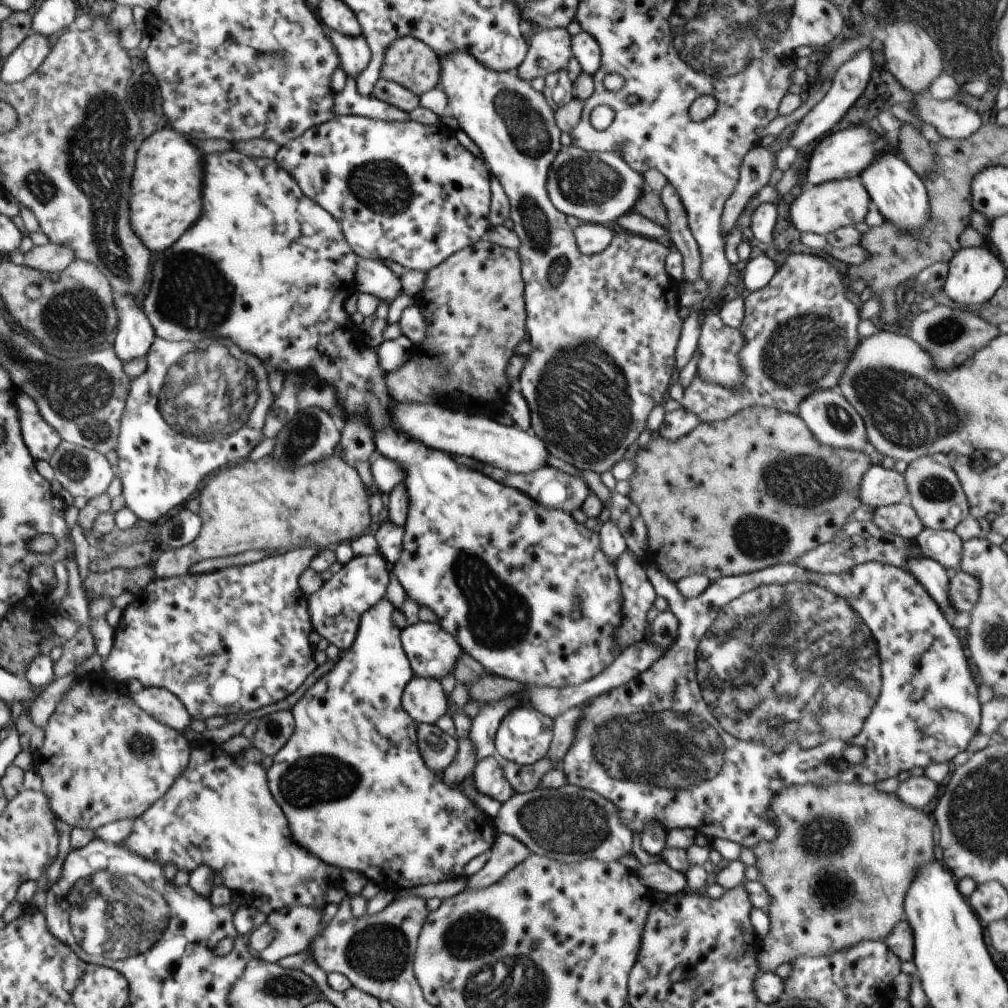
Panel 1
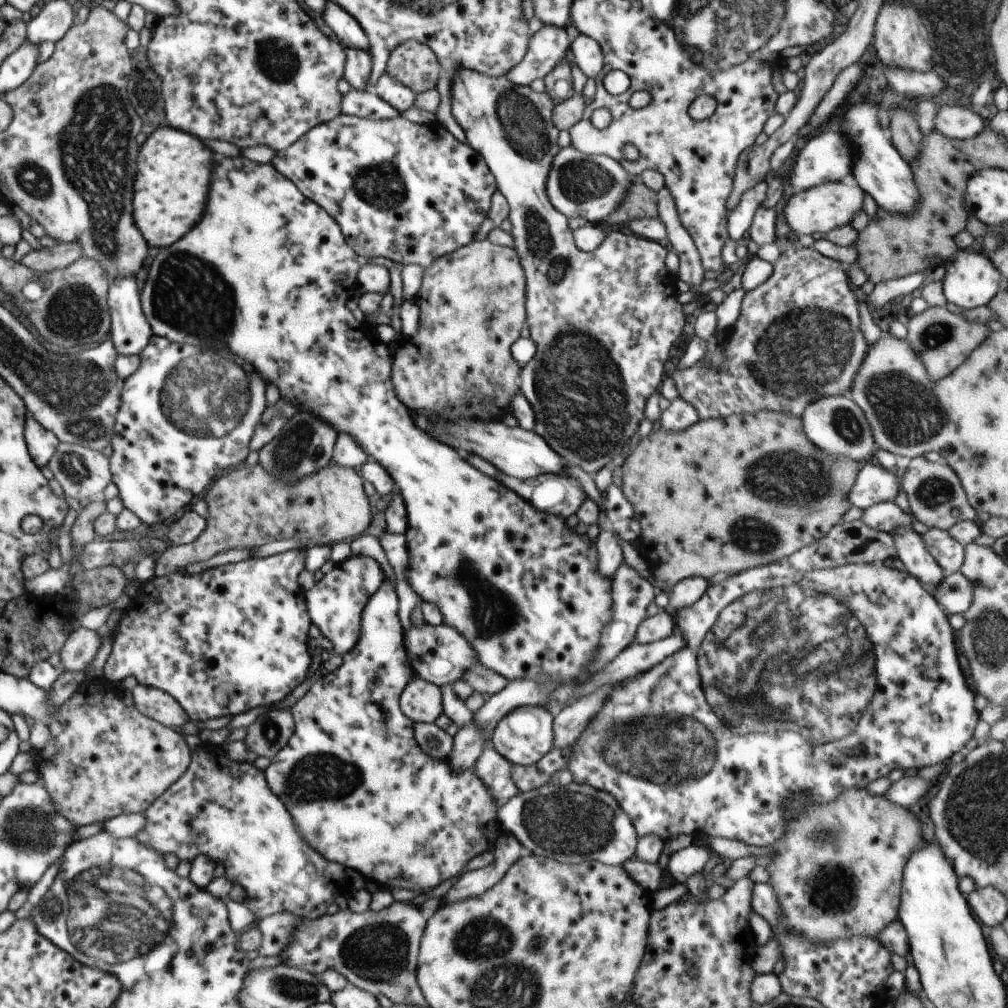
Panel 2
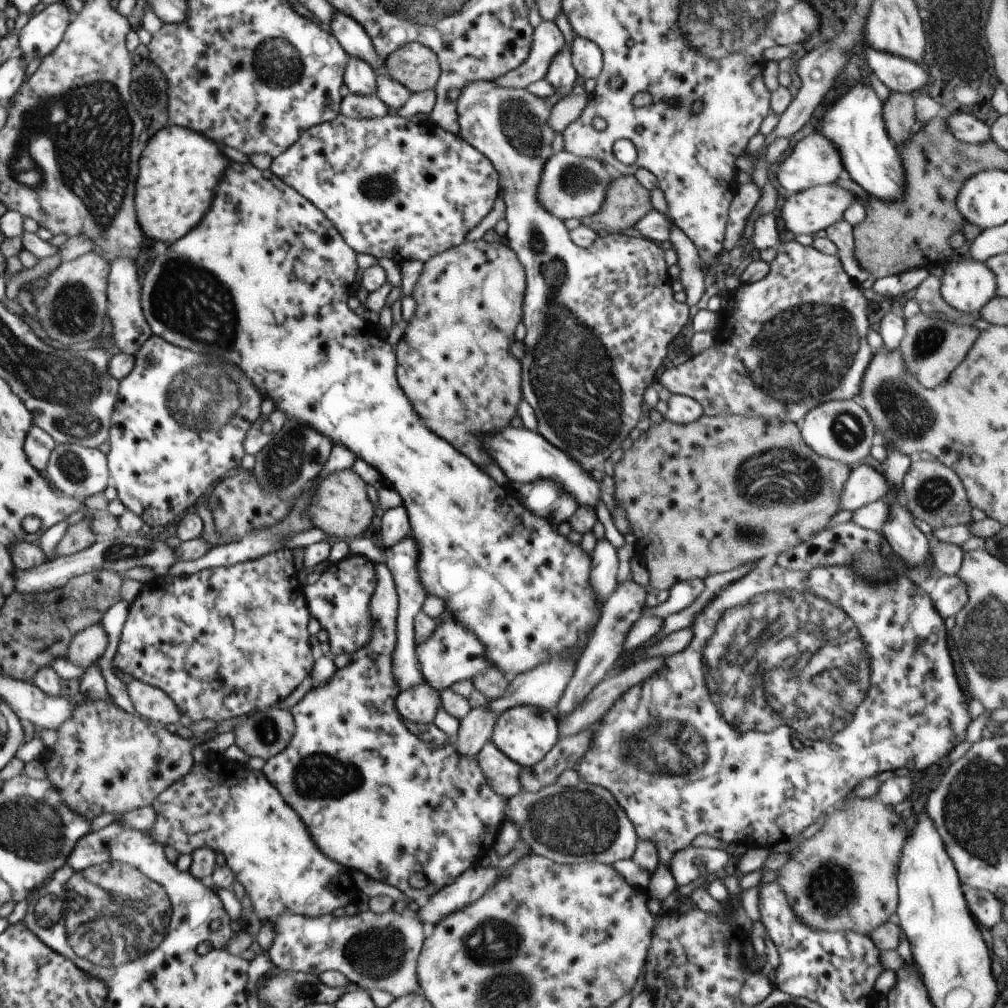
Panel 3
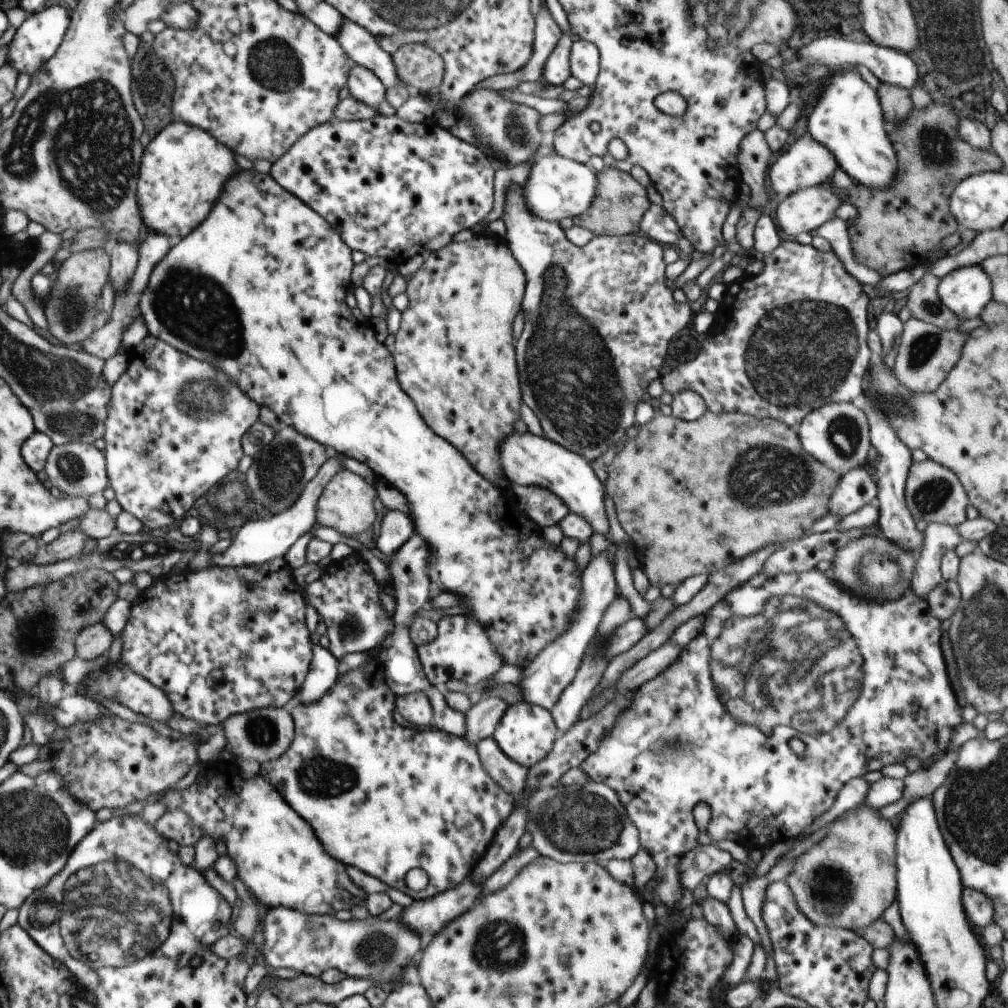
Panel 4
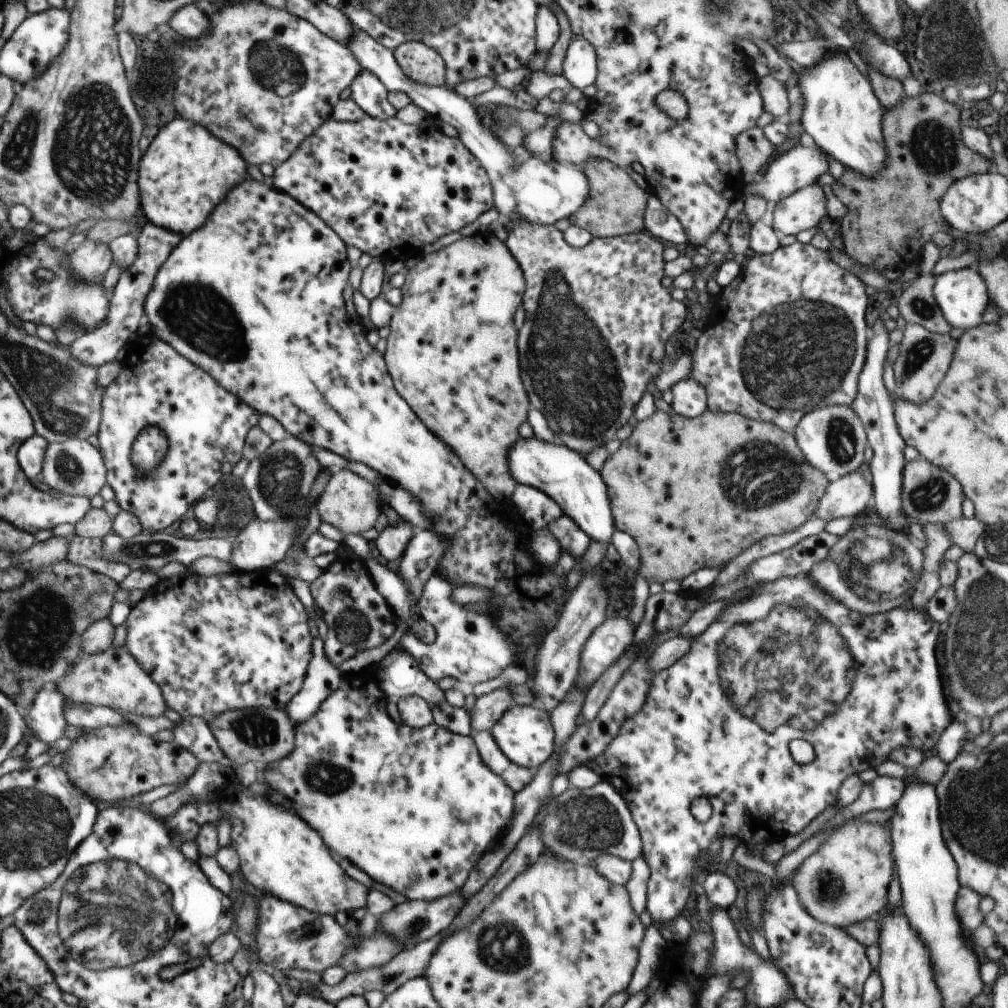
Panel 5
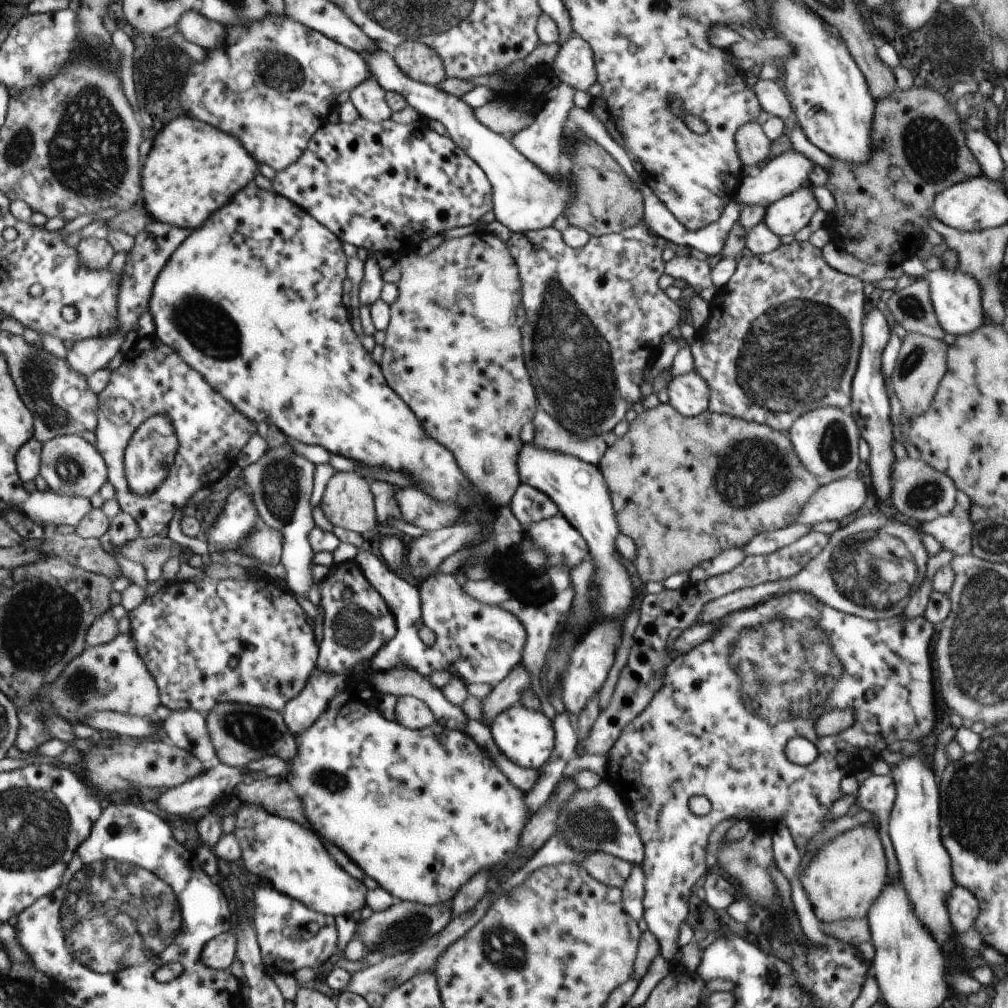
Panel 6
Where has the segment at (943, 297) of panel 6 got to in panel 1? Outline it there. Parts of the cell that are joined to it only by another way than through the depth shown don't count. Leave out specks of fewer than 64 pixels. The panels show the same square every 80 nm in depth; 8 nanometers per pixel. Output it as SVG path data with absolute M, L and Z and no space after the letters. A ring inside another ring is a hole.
M975 246L961 248L949 262L949 273L947 281L942 290L950 297L952 305L966 304L976 306L989 301L996 291L1006 282L1006 269L1002 262L987 247Z

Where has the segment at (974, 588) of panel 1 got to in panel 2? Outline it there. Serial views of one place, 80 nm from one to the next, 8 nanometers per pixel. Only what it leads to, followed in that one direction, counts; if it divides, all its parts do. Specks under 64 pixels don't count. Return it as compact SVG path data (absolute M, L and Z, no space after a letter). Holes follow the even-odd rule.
M961 572L946 574L940 584L930 586L920 581L924 590L940 604L943 610L950 615L962 614L972 606L974 590L972 582L968 581Z

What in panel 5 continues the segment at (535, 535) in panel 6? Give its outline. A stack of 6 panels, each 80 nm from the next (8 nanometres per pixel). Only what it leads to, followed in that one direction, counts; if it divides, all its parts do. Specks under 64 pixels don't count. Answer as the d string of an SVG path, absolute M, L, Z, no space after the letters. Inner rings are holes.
M562 515L546 528L557 538L561 552L569 552L574 560L582 557L591 543L591 538L568 515Z

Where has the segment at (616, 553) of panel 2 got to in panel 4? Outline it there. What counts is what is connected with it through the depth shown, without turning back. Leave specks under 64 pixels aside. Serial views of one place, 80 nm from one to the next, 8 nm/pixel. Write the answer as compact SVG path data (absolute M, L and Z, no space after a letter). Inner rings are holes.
M606 551L593 556L581 576L582 598L577 616L571 621L569 629L552 644L549 644L528 666L522 670L519 690L525 703L551 709L564 689L572 682L582 662L587 646L593 641L605 608L618 594L615 570Z

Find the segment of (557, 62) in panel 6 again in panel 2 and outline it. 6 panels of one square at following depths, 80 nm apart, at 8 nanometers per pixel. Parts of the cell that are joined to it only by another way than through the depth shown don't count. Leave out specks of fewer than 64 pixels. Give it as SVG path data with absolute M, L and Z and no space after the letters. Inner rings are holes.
M580 34L569 46L578 68L588 79L595 80L603 68L603 51L600 46L584 34Z

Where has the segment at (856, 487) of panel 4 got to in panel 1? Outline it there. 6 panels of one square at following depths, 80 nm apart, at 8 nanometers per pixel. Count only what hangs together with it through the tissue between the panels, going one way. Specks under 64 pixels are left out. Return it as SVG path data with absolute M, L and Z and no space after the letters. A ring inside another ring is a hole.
M872 464L862 477L859 494L861 504L877 509L879 506L905 502L908 496L905 476L896 468L885 469L882 465Z

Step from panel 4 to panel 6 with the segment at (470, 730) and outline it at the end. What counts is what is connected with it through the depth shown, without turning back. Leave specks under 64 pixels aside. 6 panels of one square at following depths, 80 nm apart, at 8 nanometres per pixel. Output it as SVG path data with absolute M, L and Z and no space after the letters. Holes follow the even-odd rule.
M518 664L481 700L485 725L490 726L501 712L518 703L521 694L530 688L530 673L526 667Z

